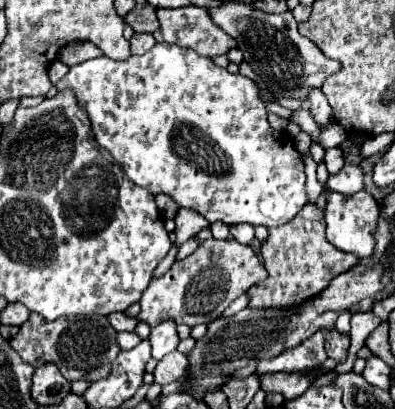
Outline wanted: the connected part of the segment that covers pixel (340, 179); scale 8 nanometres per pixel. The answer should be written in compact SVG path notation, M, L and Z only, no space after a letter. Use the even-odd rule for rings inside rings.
M345 164L339 174L329 176L327 184L329 184L329 188L335 190L335 192L345 194L345 196L351 196L351 194L355 194L355 192L365 190L363 178L365 178L365 174L363 174L363 170L361 170L357 164Z

